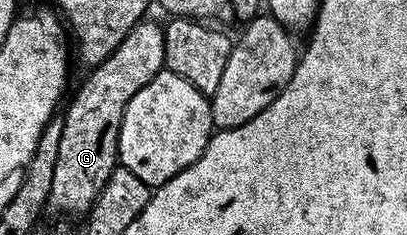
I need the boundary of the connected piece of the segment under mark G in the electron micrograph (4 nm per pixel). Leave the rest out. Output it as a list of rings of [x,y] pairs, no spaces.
[[[144,19],[83,81],[67,114],[61,118],[61,147],[57,147],[57,167],[53,167],[53,187],[47,204],[50,212],[82,218],[97,203],[97,195],[109,183],[109,175],[119,165],[119,132],[129,99],[164,72],[164,26]]]

